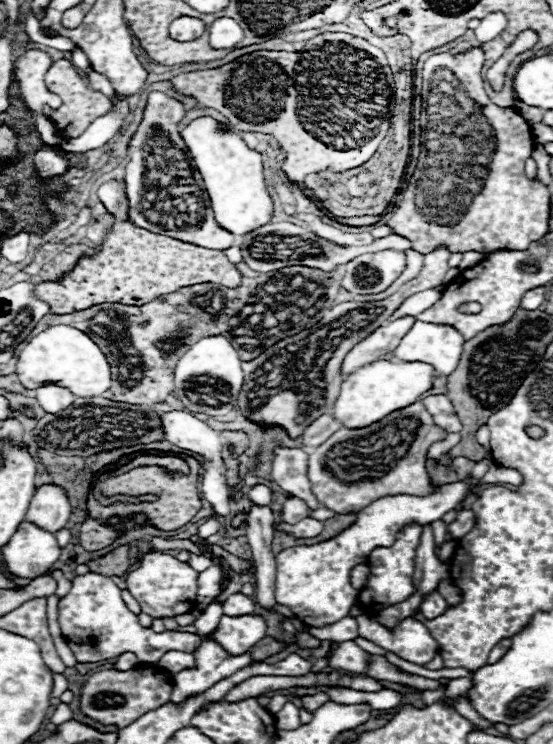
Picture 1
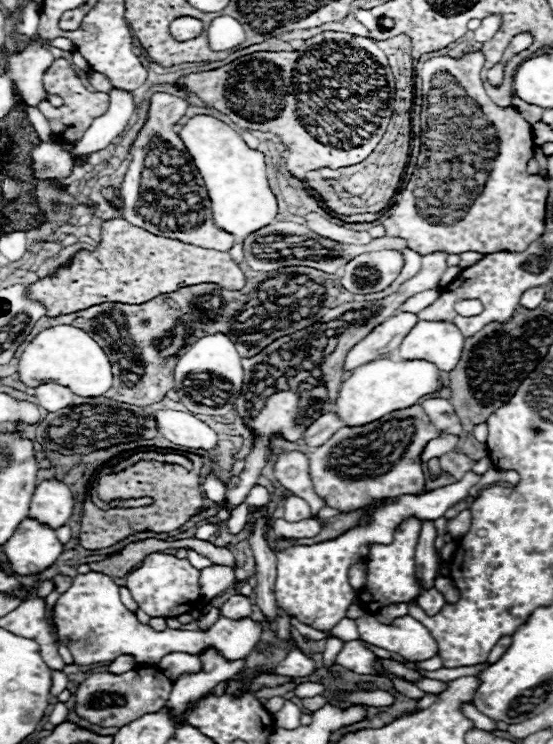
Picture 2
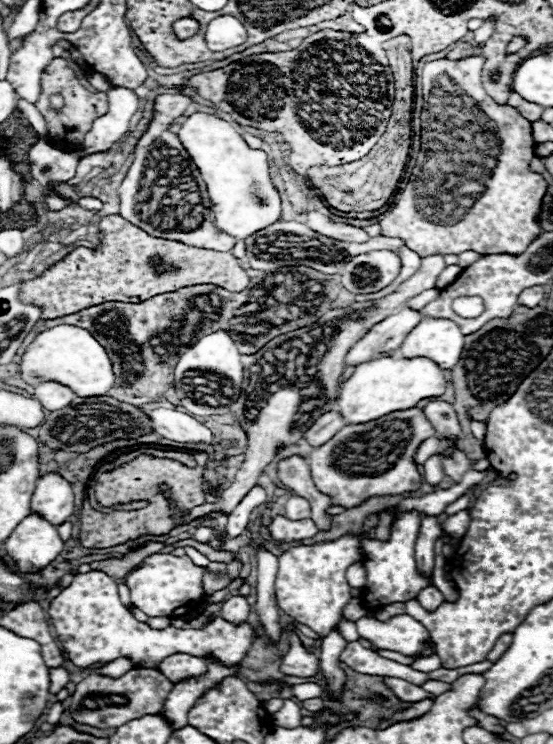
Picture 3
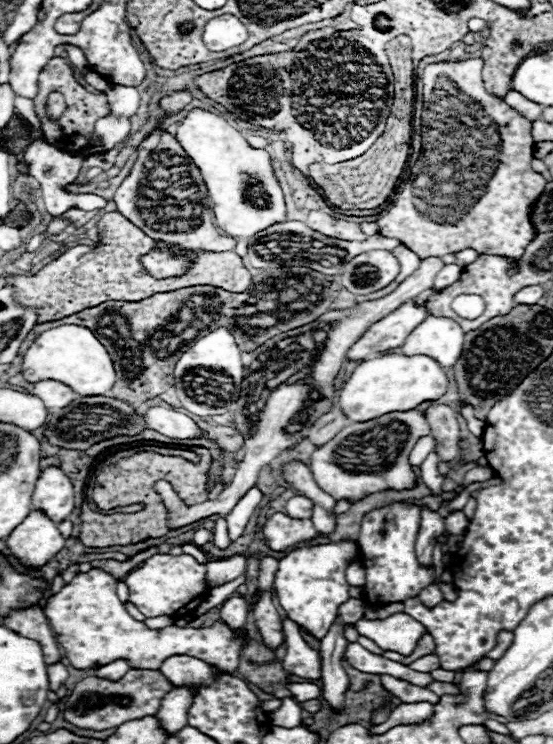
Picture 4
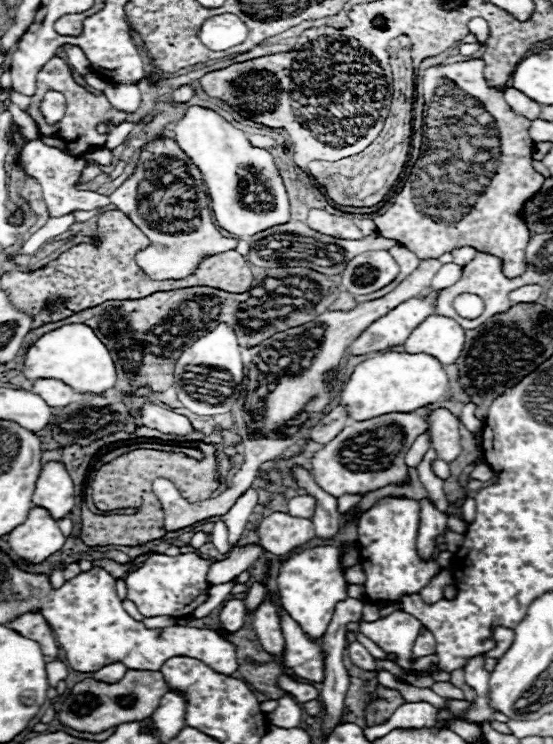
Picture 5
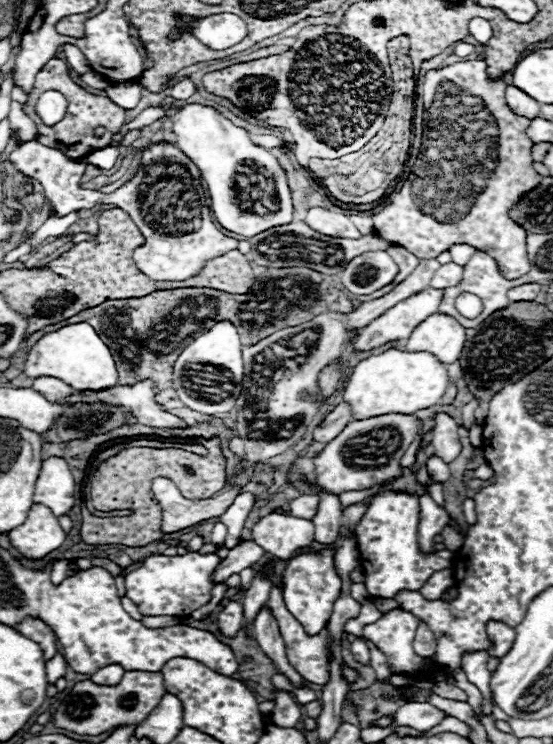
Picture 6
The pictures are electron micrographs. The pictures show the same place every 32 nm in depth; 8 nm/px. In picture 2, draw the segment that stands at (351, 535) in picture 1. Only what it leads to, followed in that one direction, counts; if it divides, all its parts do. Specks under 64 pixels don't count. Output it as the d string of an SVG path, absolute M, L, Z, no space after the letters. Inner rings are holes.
M466 472L460 482L454 482L446 488L438 488L434 492L422 494L422 496L400 496L396 502L388 502L380 506L376 512L372 512L368 518L362 520L362 524L354 530L344 532L342 536L312 544L312 546L292 546L284 552L280 552L278 558L278 576L276 576L276 602L278 606L292 618L300 620L302 624L308 624L320 632L328 632L338 624L344 616L352 600L356 598L354 588L348 584L348 568L356 562L364 562L368 554L368 544L380 542L390 544L392 534L396 526L406 516L416 516L420 520L436 520L444 516L444 512L454 506L458 500L466 498L468 492L480 482L482 476L474 472Z

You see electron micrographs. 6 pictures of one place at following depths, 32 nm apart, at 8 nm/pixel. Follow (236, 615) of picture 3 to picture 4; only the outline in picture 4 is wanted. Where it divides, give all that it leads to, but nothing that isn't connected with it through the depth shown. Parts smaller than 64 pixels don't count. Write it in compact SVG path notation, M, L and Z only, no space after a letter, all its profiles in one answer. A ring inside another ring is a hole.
M234 596L234 598L230 598L230 600L226 600L222 604L222 608L220 608L220 620L226 622L232 630L238 630L238 628L244 626L248 612L250 612L250 606L246 604L246 600Z

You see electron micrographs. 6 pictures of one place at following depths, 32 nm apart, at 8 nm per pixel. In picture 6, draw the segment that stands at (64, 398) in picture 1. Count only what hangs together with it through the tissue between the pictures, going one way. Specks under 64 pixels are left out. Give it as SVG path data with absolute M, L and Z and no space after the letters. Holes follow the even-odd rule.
M50 376L34 378L32 388L42 392L44 396L48 396L50 400L64 400L64 398L68 398L72 394L72 388L66 382L58 380L58 378L50 378Z

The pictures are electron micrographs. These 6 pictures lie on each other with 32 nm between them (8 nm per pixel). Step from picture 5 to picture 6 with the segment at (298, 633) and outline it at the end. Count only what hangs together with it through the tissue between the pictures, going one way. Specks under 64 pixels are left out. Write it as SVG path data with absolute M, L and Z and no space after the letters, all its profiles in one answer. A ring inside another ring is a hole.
M276 584L270 592L270 598L268 598L268 608L272 610L276 622L278 622L278 628L280 628L280 634L284 638L284 644L286 644L286 656L290 660L290 664L298 670L298 674L302 674L304 680L312 682L312 684L318 684L318 686L326 686L326 682L330 680L330 648L328 648L328 638L330 638L330 632L328 632L328 626L324 626L324 630L316 636L310 636L304 626L288 614L288 608L284 606L284 600L282 600L282 594L284 594L284 588L282 584Z

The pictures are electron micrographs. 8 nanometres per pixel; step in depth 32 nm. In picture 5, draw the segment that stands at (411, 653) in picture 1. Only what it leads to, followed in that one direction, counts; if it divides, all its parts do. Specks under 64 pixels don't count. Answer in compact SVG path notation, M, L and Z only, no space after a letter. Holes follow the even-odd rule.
M396 610L376 622L362 624L362 634L386 654L394 654L394 662L404 670L410 670L414 664L413 646L418 633L419 621L404 610Z

